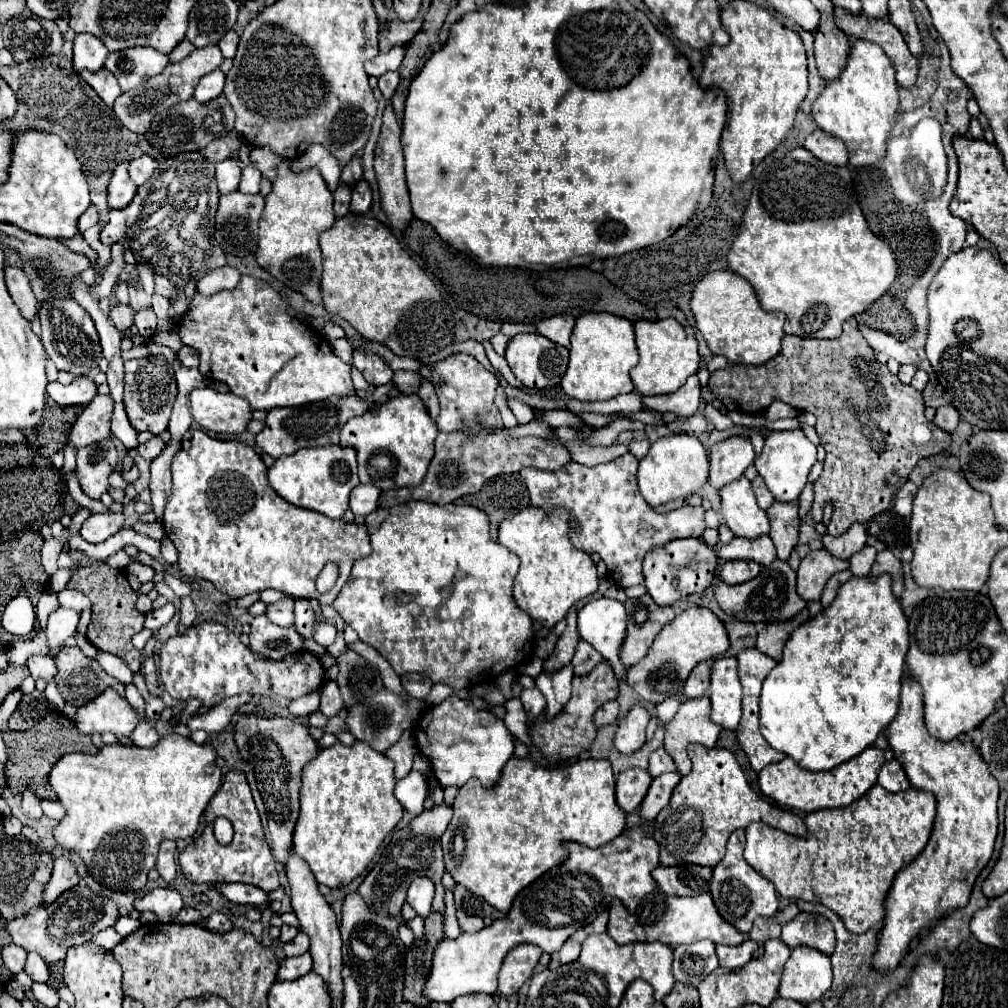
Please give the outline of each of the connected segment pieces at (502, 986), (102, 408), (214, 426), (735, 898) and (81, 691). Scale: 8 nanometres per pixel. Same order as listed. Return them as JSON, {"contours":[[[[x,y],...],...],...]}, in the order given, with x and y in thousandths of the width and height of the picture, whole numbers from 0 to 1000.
{"contours":[[[[516,937],[504,944],[500,956],[494,966],[494,982],[500,988],[508,988],[516,982],[516,978],[528,968],[530,958],[534,956],[538,942],[528,937]]],[[[95,391],[91,399],[85,403],[85,407],[73,419],[67,431],[67,440],[71,440],[71,444],[77,446],[81,442],[107,435],[109,415],[111,415],[111,395]]],[[[196,385],[188,389],[190,415],[202,425],[220,431],[240,431],[250,417],[250,403],[246,397],[226,389],[218,391],[210,385]]],[[[730,823],[720,839],[720,849],[718,853],[708,861],[706,867],[706,875],[704,875],[704,887],[708,891],[708,897],[714,905],[716,911],[720,911],[720,915],[724,915],[732,925],[742,927],[746,921],[746,915],[752,909],[766,909],[772,903],[772,887],[768,883],[768,879],[756,869],[752,867],[736,849],[738,845],[738,823]]],[[[63,641],[54,655],[58,661],[58,687],[73,700],[87,698],[107,681],[111,681],[117,688],[123,688],[123,681],[115,673],[107,671],[93,653],[81,649],[77,641]]]]}

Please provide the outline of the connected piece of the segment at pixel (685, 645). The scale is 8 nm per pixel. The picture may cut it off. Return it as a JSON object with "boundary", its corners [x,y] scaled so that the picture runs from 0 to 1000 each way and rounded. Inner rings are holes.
{"boundary":[[[696,601],[683,603],[655,625],[655,629],[651,631],[649,641],[643,645],[643,649],[633,659],[623,663],[621,675],[635,688],[637,694],[655,698],[663,690],[669,690],[679,683],[683,669],[687,667],[687,663],[692,657],[716,651],[722,645],[722,641],[724,641],[722,627],[708,607],[704,607],[702,603],[696,603]]]}

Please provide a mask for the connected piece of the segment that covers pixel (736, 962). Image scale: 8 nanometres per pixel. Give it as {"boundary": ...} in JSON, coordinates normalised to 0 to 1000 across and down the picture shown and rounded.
{"boundary":[[[740,931],[734,938],[710,938],[710,946],[712,946],[714,958],[730,962],[730,960],[738,958],[746,950],[750,940],[752,940],[750,935]]]}

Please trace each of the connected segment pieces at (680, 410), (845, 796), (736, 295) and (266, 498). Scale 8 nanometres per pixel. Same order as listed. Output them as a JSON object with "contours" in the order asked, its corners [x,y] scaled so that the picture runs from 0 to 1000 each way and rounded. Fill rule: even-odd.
{"contours":[[[[685,373],[677,385],[659,393],[637,393],[637,401],[649,409],[669,409],[683,415],[692,409],[694,403],[694,379],[692,373]]],[[[863,740],[861,744],[857,744],[843,756],[823,766],[802,766],[794,762],[784,750],[780,750],[776,756],[762,758],[752,768],[752,782],[760,792],[766,792],[772,798],[788,802],[788,804],[808,806],[813,802],[833,802],[833,800],[841,800],[849,796],[869,778],[875,758],[877,758],[877,746],[869,740]]],[[[724,268],[700,272],[688,286],[685,306],[690,315],[690,323],[696,329],[706,351],[716,351],[726,361],[758,361],[774,349],[774,337],[778,333],[778,312],[760,310],[744,282]]],[[[192,427],[188,446],[179,446],[171,458],[171,490],[164,503],[161,519],[165,532],[177,546],[179,567],[185,573],[200,573],[210,577],[228,593],[240,593],[250,587],[272,583],[292,593],[315,593],[315,597],[323,601],[329,599],[333,589],[347,573],[349,560],[367,550],[367,532],[361,520],[327,516],[321,510],[286,500],[266,480],[264,460],[250,442],[214,437],[200,427]],[[323,558],[331,558],[335,562],[335,575],[327,587],[315,589],[312,577]]]]}

